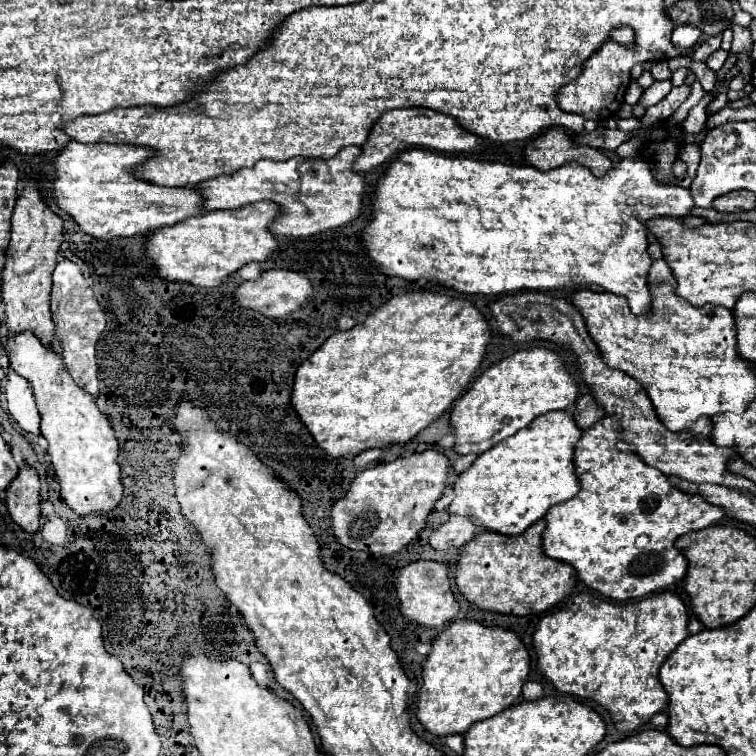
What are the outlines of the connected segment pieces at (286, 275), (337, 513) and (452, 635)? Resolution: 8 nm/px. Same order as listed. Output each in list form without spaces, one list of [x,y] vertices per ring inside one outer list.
[[[266,270],[258,280],[242,282],[236,288],[234,296],[240,302],[240,306],[252,308],[252,310],[256,310],[256,312],[260,312],[264,316],[270,316],[270,318],[282,318],[282,316],[288,316],[294,310],[302,308],[302,304],[306,304],[314,296],[314,284],[302,272],[292,272],[292,270]]]
[[[434,448],[394,462],[378,462],[362,470],[354,478],[346,498],[338,500],[332,508],[332,528],[340,544],[350,550],[370,550],[374,554],[394,554],[402,550],[426,526],[436,500],[446,490],[448,472],[448,456]]]
[[[454,620],[434,640],[424,664],[416,716],[436,736],[464,734],[474,722],[520,702],[528,674],[530,654],[514,630],[484,626],[474,620]]]

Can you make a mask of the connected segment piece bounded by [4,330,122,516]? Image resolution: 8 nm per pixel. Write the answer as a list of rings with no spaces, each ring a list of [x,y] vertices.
[[[30,330],[20,332],[20,334],[10,334],[4,342],[4,348],[6,348],[6,356],[10,360],[10,368],[16,374],[24,376],[32,384],[36,406],[38,406],[38,412],[42,416],[40,432],[48,442],[50,462],[52,462],[52,468],[54,468],[56,478],[60,482],[60,494],[62,494],[64,502],[80,516],[100,514],[100,512],[108,512],[108,510],[116,508],[120,498],[122,498],[120,466],[116,462],[116,458],[118,458],[118,440],[114,436],[114,430],[112,430],[108,418],[98,410],[96,398],[92,398],[86,390],[82,390],[72,380],[72,376],[68,374],[68,370],[64,366],[62,354],[56,352],[52,346],[42,344]]]

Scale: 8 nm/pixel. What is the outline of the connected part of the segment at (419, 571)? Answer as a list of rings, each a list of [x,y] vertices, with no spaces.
[[[418,560],[418,562],[408,564],[406,568],[400,570],[400,576],[396,580],[396,590],[398,590],[402,614],[410,620],[416,620],[418,624],[432,626],[432,628],[444,628],[460,612],[460,604],[450,588],[448,564],[444,564],[444,562]]]

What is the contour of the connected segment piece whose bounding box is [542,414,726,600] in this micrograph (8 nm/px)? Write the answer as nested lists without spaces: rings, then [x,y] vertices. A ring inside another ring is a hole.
[[[614,414],[602,418],[600,422],[596,422],[596,426],[586,430],[574,454],[576,474],[580,478],[580,492],[572,500],[550,508],[550,512],[546,514],[546,530],[542,536],[544,550],[550,558],[572,564],[578,572],[578,578],[586,586],[614,600],[644,598],[654,590],[662,590],[670,584],[680,582],[686,576],[688,562],[682,550],[676,548],[678,536],[714,526],[726,516],[722,506],[706,502],[700,494],[690,494],[676,488],[662,472],[650,468],[642,458],[638,458],[632,448],[634,446],[622,440],[620,418],[616,418]],[[640,534],[646,534],[650,538],[646,548],[636,548],[634,544]]]

